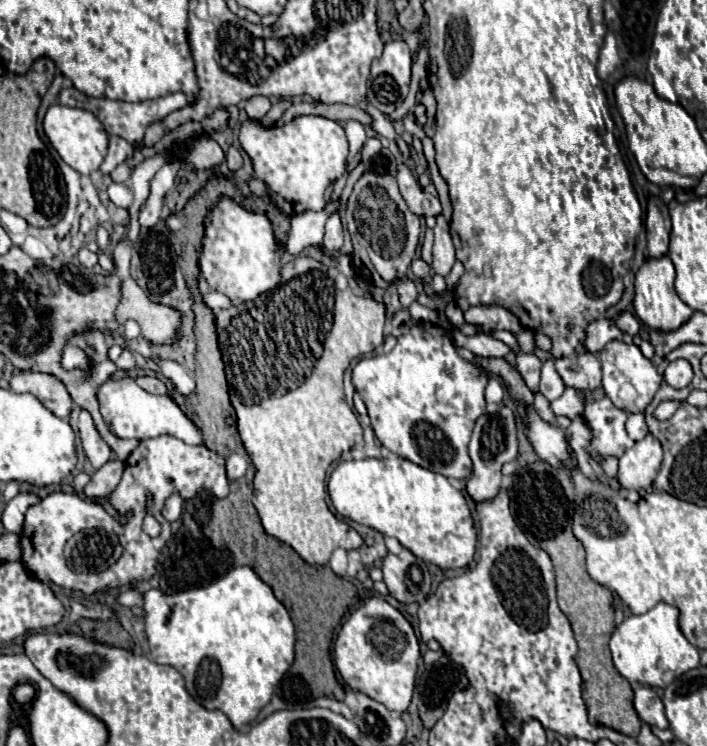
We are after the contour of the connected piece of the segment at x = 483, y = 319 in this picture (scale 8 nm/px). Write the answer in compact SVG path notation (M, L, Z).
M488 304L488 306L472 306L464 312L466 322L476 324L478 332L490 332L490 330L508 330L512 334L516 334L522 324L520 320L504 306L498 304Z

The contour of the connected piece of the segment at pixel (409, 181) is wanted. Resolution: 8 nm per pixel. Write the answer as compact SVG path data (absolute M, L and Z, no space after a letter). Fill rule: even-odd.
M398 166L398 174L396 174L400 192L408 204L408 208L416 214L416 216L424 216L424 208L422 208L422 200L424 200L424 190L418 186L418 180L412 176L410 168Z

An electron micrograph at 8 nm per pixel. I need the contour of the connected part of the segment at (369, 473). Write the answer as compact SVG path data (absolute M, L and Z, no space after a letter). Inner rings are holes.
M396 454L388 458L346 460L330 474L328 492L340 516L398 538L404 548L424 562L448 570L464 568L474 558L477 531L470 508L464 494L442 474L426 470Z

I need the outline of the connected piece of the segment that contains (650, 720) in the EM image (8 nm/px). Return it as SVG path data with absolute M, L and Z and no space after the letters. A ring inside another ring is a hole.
M636 686L634 690L634 708L642 722L658 728L668 728L668 720L664 716L664 704L660 696L648 686Z

